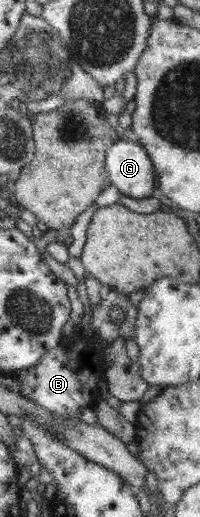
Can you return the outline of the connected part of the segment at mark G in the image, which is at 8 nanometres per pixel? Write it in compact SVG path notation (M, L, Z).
M119 139L105 152L105 170L111 184L130 198L152 197L157 182L150 156L137 142Z

